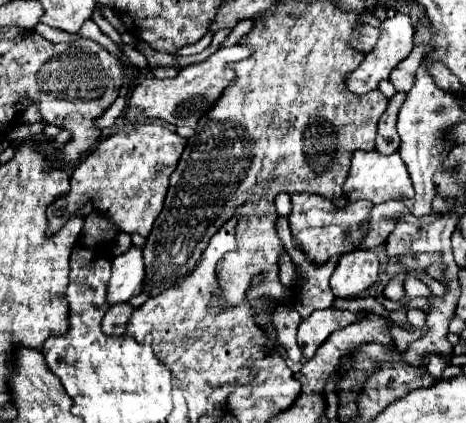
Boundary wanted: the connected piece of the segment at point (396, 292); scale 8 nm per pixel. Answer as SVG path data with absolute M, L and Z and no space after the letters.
M400 273L392 279L384 289L384 295L392 301L400 301L404 298L408 300L408 287L404 286L406 274Z

